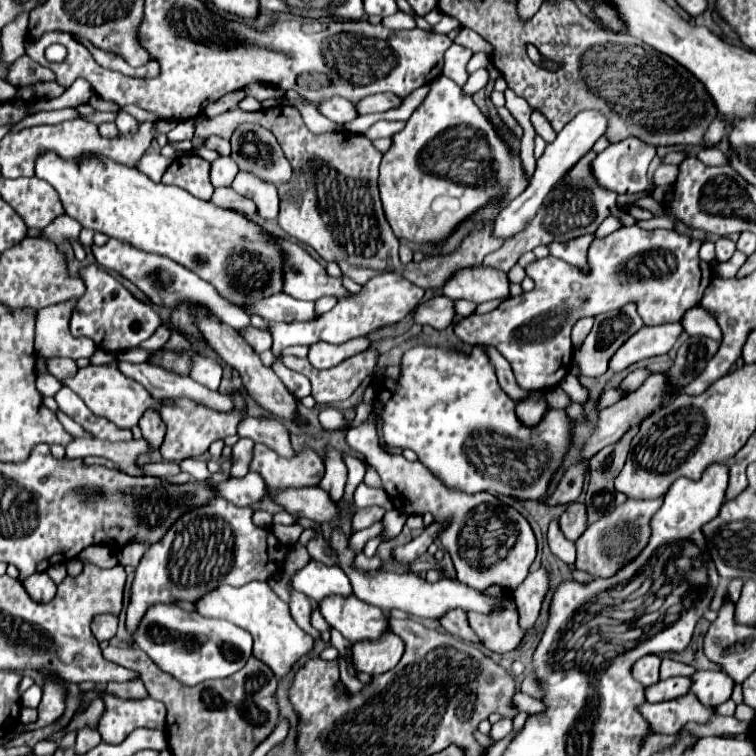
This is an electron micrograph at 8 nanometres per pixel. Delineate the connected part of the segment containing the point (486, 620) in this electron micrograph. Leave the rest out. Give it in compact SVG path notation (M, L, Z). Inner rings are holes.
M507 605L503 613L491 613L489 617L481 613L469 613L469 623L481 643L493 653L509 653L517 649L525 637L511 605Z

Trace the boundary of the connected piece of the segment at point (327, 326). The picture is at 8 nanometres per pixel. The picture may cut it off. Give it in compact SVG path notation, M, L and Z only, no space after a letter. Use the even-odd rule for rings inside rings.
M383 273L379 277L371 277L371 281L367 281L359 293L341 297L329 313L325 313L323 317L319 317L315 321L307 321L307 323L267 321L267 325L271 329L271 337L273 337L273 353L279 355L285 347L313 345L317 341L341 345L349 339L369 335L375 329L381 329L385 325L395 325L395 323L403 321L417 307L417 303L423 299L423 295L425 295L425 289L409 283L405 277L401 277L397 273Z

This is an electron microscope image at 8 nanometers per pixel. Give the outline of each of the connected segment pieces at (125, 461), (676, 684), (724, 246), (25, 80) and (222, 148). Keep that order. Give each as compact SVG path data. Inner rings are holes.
M85 439L89 445L89 451L83 455L99 455L105 459L111 459L123 473L127 475L145 475L137 464L137 457L140 453L149 451L149 444L145 439L129 441L129 443L107 443L107 441L95 441Z
M675 677L675 679L665 679L665 681L659 681L651 687L645 689L645 695L647 695L647 703L661 703L661 701L667 701L667 699L675 699L675 697L681 697L687 693L687 685L691 681L687 677Z
M719 237L715 241L715 249L717 249L717 261L723 263L723 261L731 259L731 255L735 253L735 243L729 241L729 239L725 239L725 237Z
M19 57L11 69L9 69L9 83L15 85L15 87L21 87L21 85L31 85L31 83L37 83L37 81L53 81L55 75L49 71L49 69L43 69L39 67L37 63L33 63L29 57Z
M209 137L207 141L205 141L205 145L209 147L209 149L213 149L213 151L217 151L219 155L225 155L225 153L229 153L229 145L227 145L229 141L225 141L225 139L221 139L221 137Z

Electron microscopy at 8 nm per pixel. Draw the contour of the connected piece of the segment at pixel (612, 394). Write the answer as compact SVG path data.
M605 389L605 391L601 393L601 397L599 397L599 401L595 403L595 409L597 409L597 411L601 411L601 409L605 409L605 407L613 405L619 397L621 397L621 395L619 395L619 391L615 391L615 389Z

